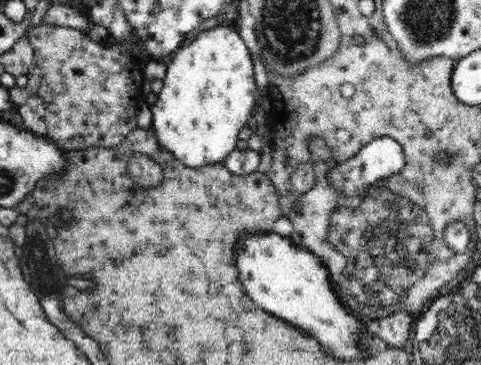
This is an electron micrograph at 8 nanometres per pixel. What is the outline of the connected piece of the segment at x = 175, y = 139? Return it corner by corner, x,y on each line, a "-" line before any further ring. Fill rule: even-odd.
214,27
197,33
194,40
173,53
167,63
163,87
157,93
157,101
151,105
152,124
159,144
186,166
202,167
224,161
236,147
238,133
246,126
256,105
254,65
250,51
240,35
230,27

